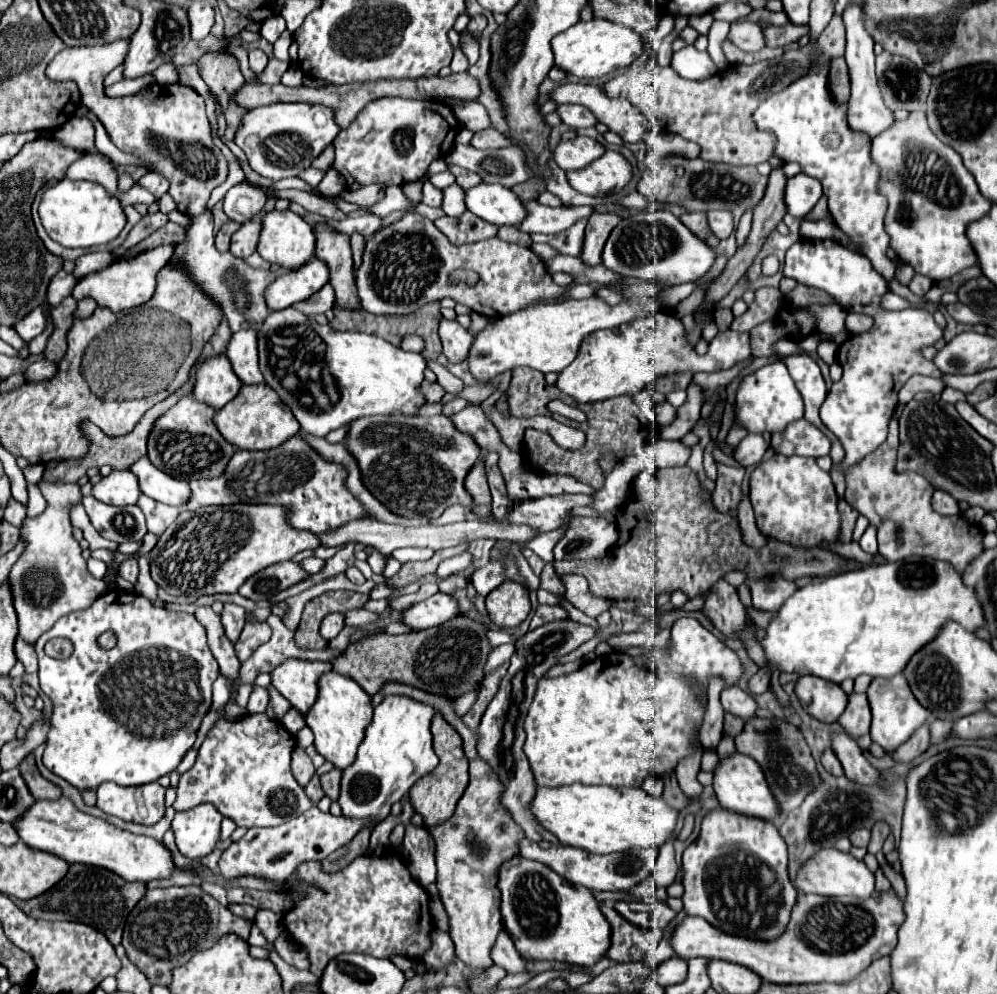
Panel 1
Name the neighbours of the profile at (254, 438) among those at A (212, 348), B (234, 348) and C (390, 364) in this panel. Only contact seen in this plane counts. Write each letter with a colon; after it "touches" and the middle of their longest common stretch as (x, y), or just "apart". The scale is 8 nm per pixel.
A: apart
B: touches (252, 384)
C: touches (283, 402)

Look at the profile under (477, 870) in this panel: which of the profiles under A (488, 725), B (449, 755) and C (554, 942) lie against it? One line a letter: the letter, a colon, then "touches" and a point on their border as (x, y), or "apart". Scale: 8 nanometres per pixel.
A: touches (503, 794)
B: touches (458, 799)
C: touches (499, 890)

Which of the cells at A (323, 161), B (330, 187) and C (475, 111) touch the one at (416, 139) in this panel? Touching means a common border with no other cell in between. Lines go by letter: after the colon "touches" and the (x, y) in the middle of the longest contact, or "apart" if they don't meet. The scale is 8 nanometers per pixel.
A: touches (333, 154)
B: touches (340, 174)
C: touches (455, 117)

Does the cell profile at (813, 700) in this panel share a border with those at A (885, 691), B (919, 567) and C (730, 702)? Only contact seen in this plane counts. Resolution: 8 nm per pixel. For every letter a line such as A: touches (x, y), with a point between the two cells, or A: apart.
A: apart
B: touches (820, 677)
C: apart

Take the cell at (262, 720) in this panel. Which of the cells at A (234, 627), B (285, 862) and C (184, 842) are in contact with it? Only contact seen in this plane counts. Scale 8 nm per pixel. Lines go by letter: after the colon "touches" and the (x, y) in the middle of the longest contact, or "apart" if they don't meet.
A: apart
B: touches (283, 822)
C: touches (204, 803)

